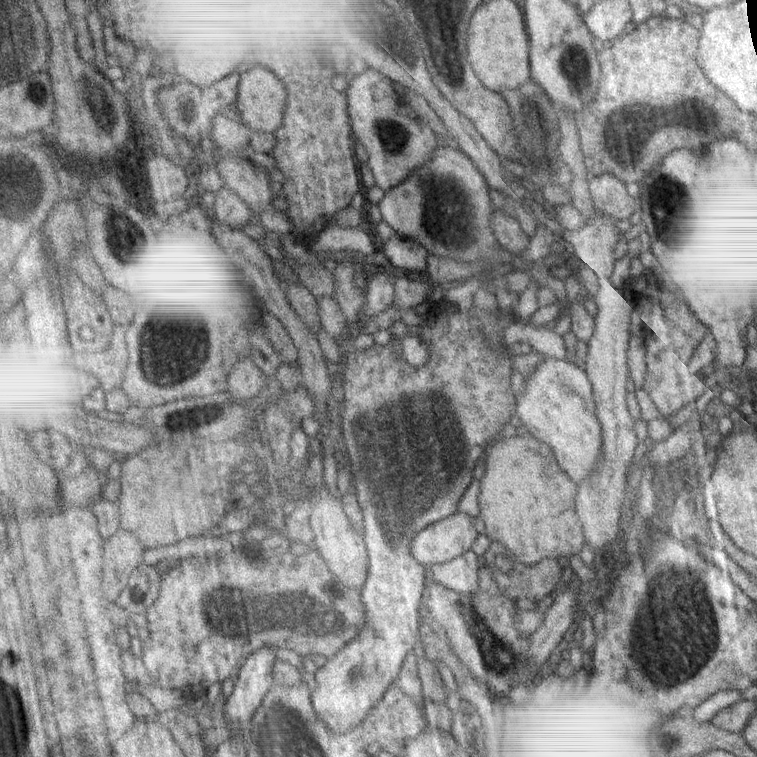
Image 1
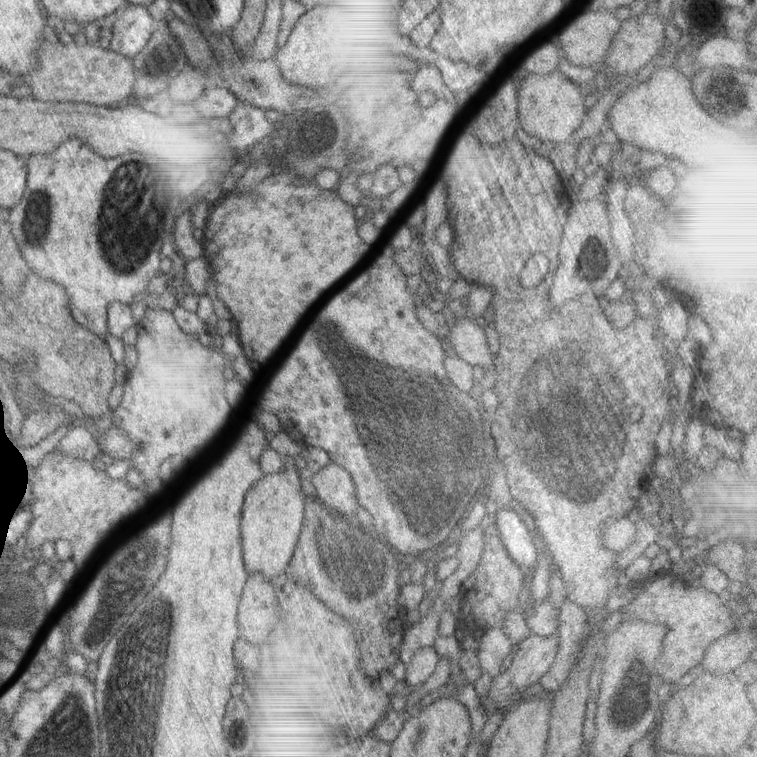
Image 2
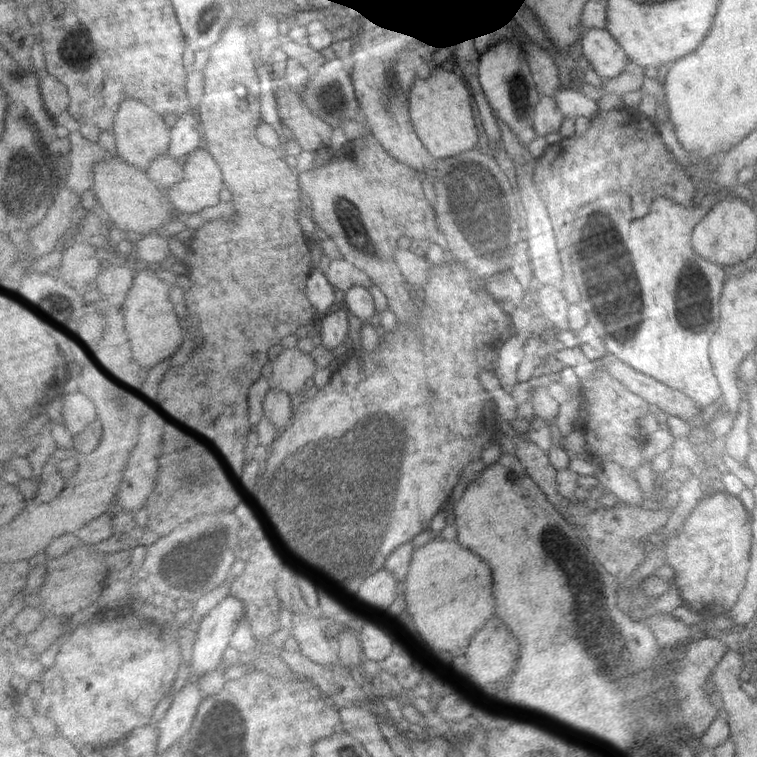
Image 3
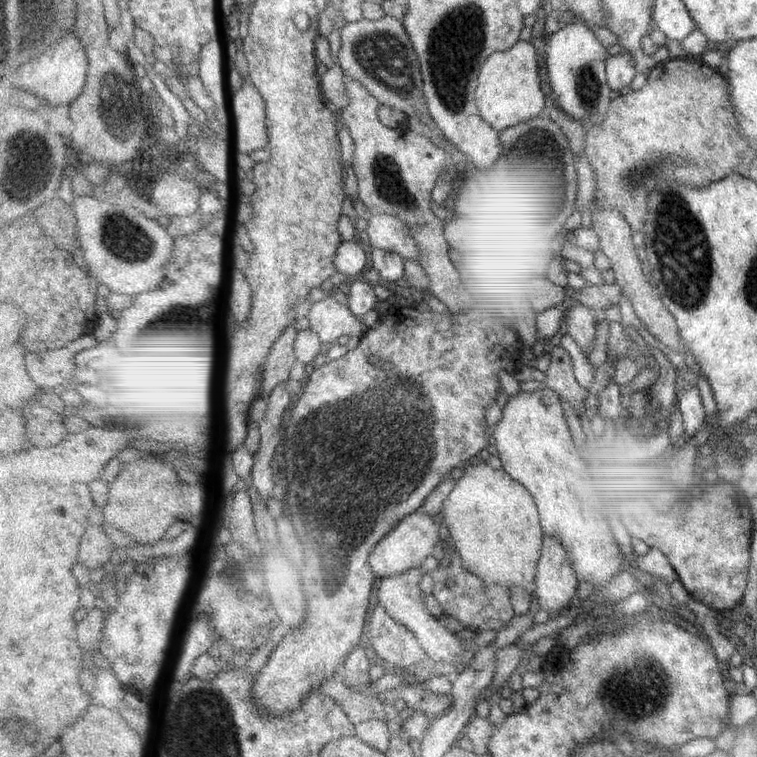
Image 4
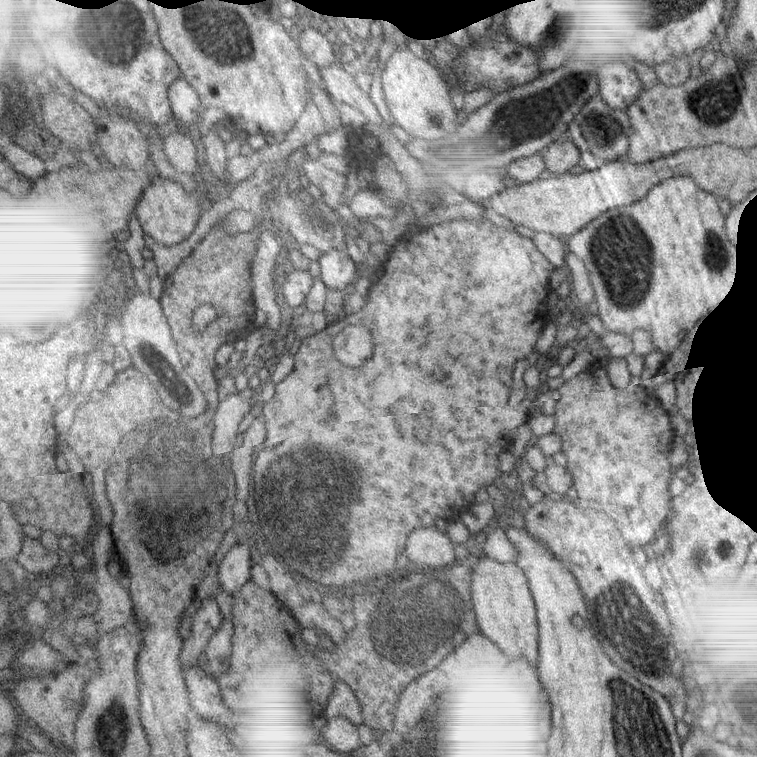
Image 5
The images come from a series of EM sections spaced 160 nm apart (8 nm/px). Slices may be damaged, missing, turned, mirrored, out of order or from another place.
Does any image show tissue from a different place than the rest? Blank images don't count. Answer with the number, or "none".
none

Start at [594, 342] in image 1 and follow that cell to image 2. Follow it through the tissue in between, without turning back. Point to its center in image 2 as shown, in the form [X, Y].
[257, 610]

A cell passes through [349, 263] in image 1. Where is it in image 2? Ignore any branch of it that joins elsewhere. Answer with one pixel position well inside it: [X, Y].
[466, 339]

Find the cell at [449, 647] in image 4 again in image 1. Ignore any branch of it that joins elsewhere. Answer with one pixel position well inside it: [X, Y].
[464, 575]

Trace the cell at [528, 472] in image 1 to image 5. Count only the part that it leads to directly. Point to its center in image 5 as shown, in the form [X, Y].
[505, 607]

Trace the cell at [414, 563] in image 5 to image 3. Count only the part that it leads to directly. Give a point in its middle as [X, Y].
[379, 593]

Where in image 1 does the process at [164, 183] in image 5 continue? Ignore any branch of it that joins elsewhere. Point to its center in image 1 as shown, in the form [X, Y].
[262, 100]

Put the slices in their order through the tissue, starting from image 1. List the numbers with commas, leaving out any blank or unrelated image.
1, 4, 3, 2, 5

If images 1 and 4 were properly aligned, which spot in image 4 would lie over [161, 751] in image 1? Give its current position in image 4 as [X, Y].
[121, 744]

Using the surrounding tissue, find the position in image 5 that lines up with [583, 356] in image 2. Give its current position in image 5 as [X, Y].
[146, 426]

